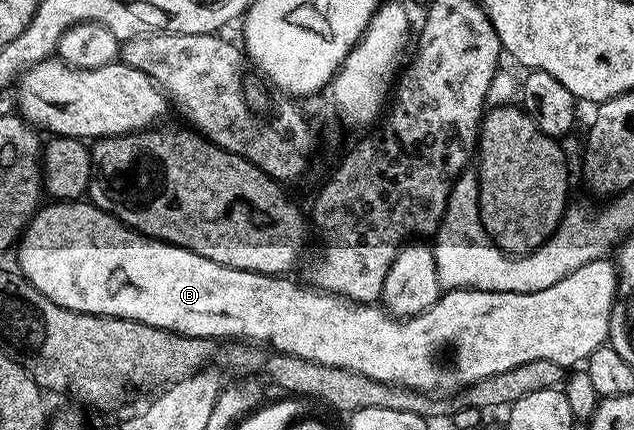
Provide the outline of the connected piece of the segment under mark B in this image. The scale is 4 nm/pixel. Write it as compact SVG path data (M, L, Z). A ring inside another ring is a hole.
M52 201L41 206L33 215L28 226L24 228L16 251L16 263L19 274L23 275L29 283L38 289L54 305L62 305L62 309L74 309L78 313L90 313L91 315L109 315L115 319L133 319L142 325L157 327L163 331L172 331L176 335L186 335L189 339L215 339L217 341L251 341L256 345L267 345L273 352L281 355L297 355L311 363L337 367L338 369L350 370L354 373L362 373L374 381L393 383L395 387L409 387L415 391L421 391L424 395L435 395L437 397L452 397L457 393L467 392L470 385L478 381L486 381L486 377L494 377L498 373L506 373L506 369L514 369L514 365L526 365L526 361L554 361L554 365L562 365L565 369L572 369L575 363L583 364L592 356L599 347L608 343L608 330L610 329L610 317L614 305L618 301L616 284L618 282L618 268L611 258L595 259L582 269L574 269L562 281L550 285L550 289L542 289L538 293L498 293L497 291L461 291L445 290L437 303L430 305L420 315L409 315L407 317L393 317L384 310L383 306L371 303L353 303L351 299L344 299L340 295L332 295L329 291L319 290L303 282L295 283L292 277L282 275L263 275L246 269L230 269L226 265L218 265L218 261L210 261L210 257L202 257L190 249L176 247L172 243L163 243L161 239L152 239L149 235L141 235L140 232L132 230L120 219L115 219L110 213L106 213L101 207L95 207L90 201L57 202Z

